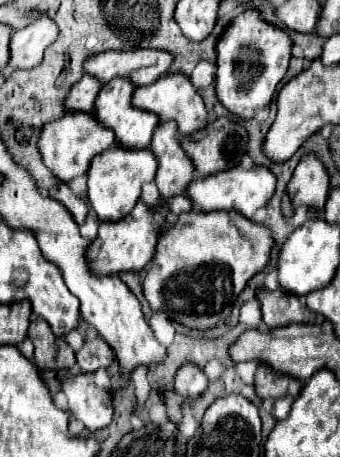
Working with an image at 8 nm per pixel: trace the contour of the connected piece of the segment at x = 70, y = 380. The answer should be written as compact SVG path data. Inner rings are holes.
M80 373L74 377L62 377L62 391L68 397L70 415L84 423L88 431L98 431L112 421L110 393L94 385L92 373Z

